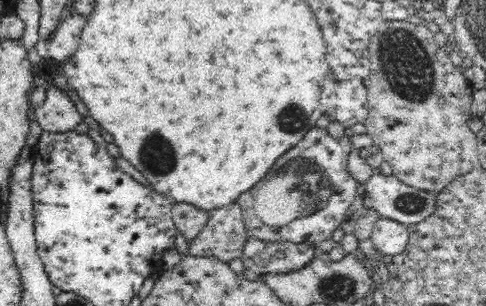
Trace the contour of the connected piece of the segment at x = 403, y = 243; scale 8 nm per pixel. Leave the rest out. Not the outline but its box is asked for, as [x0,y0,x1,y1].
[371,218,410,256]

